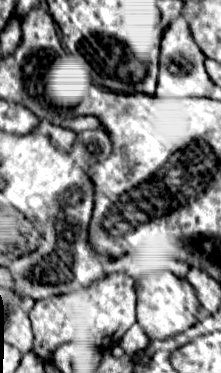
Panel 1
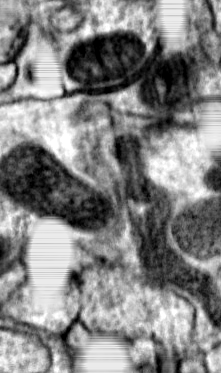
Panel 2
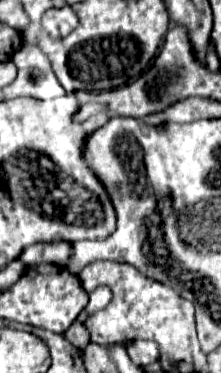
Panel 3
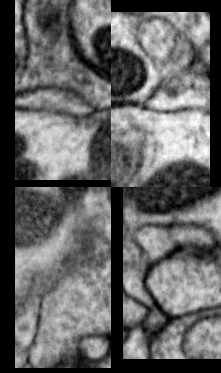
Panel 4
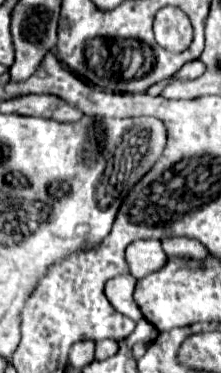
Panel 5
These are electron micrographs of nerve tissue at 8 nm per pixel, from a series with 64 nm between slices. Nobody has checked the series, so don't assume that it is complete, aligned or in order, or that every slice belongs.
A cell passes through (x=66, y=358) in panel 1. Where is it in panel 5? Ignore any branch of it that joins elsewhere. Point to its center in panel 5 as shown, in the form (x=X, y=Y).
(x=81, y=355)

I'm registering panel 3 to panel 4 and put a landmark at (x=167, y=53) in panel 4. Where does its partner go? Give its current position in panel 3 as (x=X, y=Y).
(x=42, y=41)

